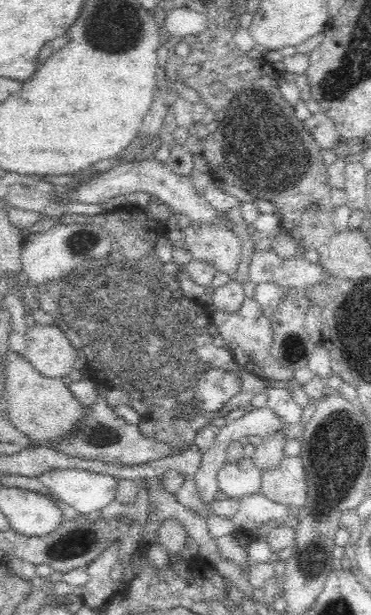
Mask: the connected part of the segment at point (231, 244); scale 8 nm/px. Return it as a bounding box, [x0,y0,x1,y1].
[182,221,241,279]

